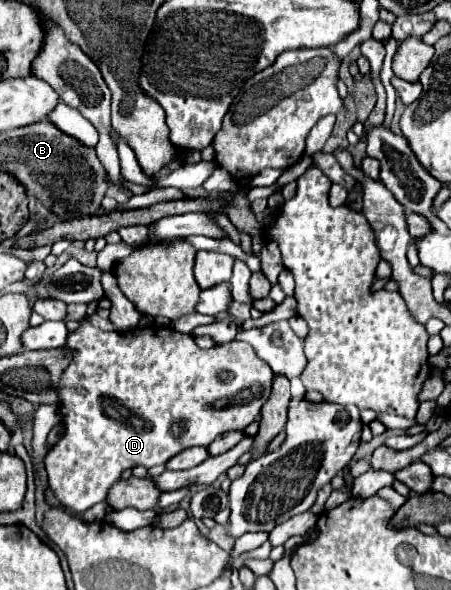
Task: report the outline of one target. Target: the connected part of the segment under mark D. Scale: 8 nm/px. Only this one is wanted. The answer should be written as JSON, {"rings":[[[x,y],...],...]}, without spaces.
{"rings":[[[80,324],[80,328],[76,332],[68,334],[68,344],[64,348],[72,348],[76,350],[76,356],[72,360],[72,364],[68,366],[68,370],[64,370],[62,376],[62,384],[60,384],[60,414],[62,414],[62,422],[64,422],[64,434],[60,438],[60,442],[56,446],[50,448],[50,452],[46,454],[46,472],[48,472],[48,482],[50,482],[50,490],[54,492],[54,496],[68,508],[72,508],[74,512],[86,512],[90,510],[94,504],[98,502],[106,502],[108,490],[112,488],[112,484],[116,484],[122,474],[126,470],[132,470],[134,466],[158,466],[158,464],[166,464],[170,458],[174,458],[176,454],[180,454],[186,448],[192,446],[208,446],[212,440],[216,440],[218,436],[230,432],[230,430],[242,430],[246,428],[250,422],[254,422],[260,414],[260,408],[264,406],[264,402],[270,396],[270,388],[272,388],[272,368],[268,368],[268,364],[264,364],[264,360],[260,360],[254,350],[250,348],[250,344],[246,342],[228,342],[228,344],[216,344],[210,350],[202,350],[196,346],[192,334],[182,334],[176,332],[170,326],[144,326],[144,328],[136,328],[130,332],[104,332],[98,328],[92,328],[90,324]]]}

